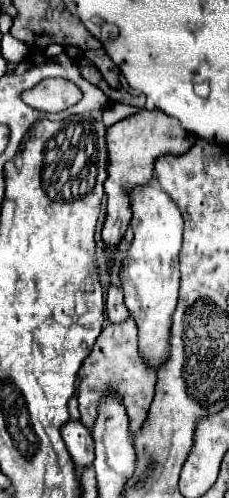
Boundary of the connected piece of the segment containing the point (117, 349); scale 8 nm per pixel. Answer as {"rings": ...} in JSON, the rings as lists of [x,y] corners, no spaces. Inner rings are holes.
{"rings":[[[129,317],[123,323],[109,323],[103,327],[101,335],[95,341],[93,351],[81,365],[77,379],[79,379],[77,397],[79,397],[81,423],[89,431],[93,431],[93,423],[97,419],[97,403],[101,401],[101,395],[109,395],[109,389],[117,391],[117,395],[121,395],[121,401],[125,403],[125,411],[129,415],[129,431],[141,429],[147,417],[147,407],[153,399],[157,377],[153,369],[145,363],[145,357],[137,347],[137,323],[133,323],[133,317]]]}

